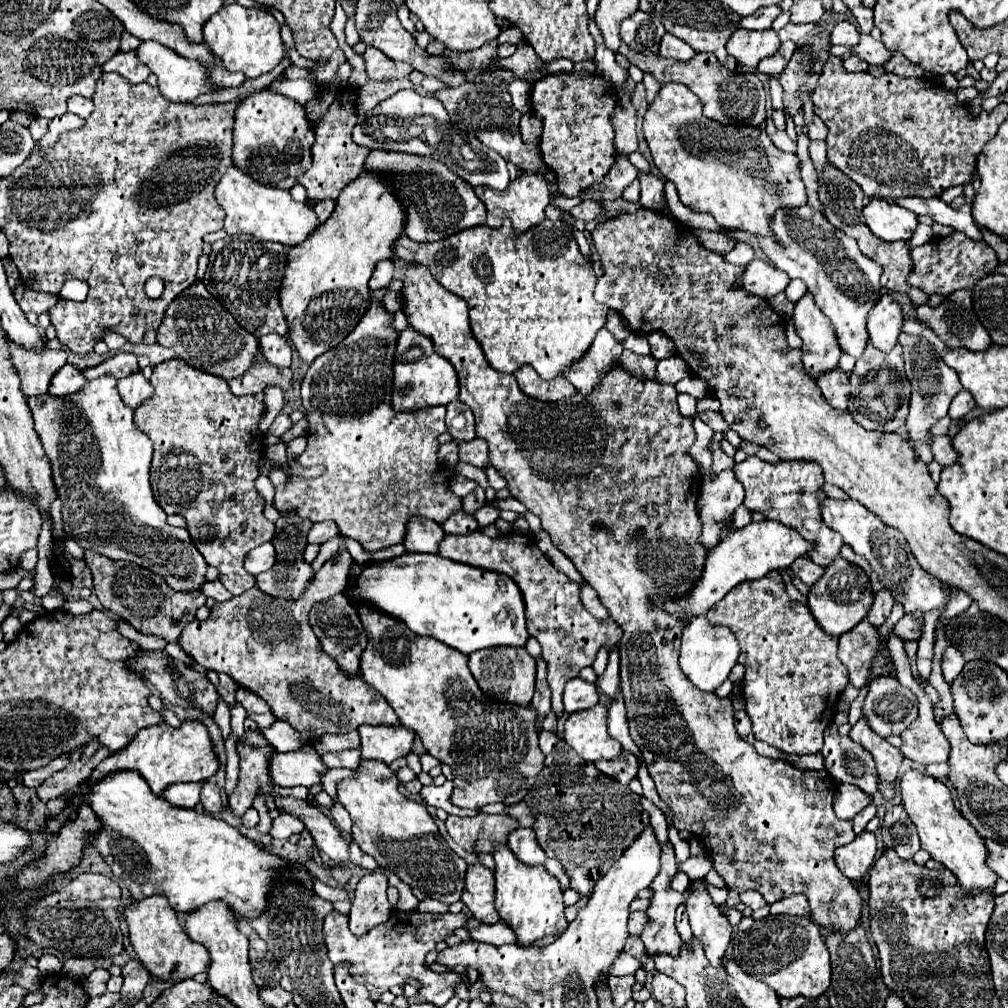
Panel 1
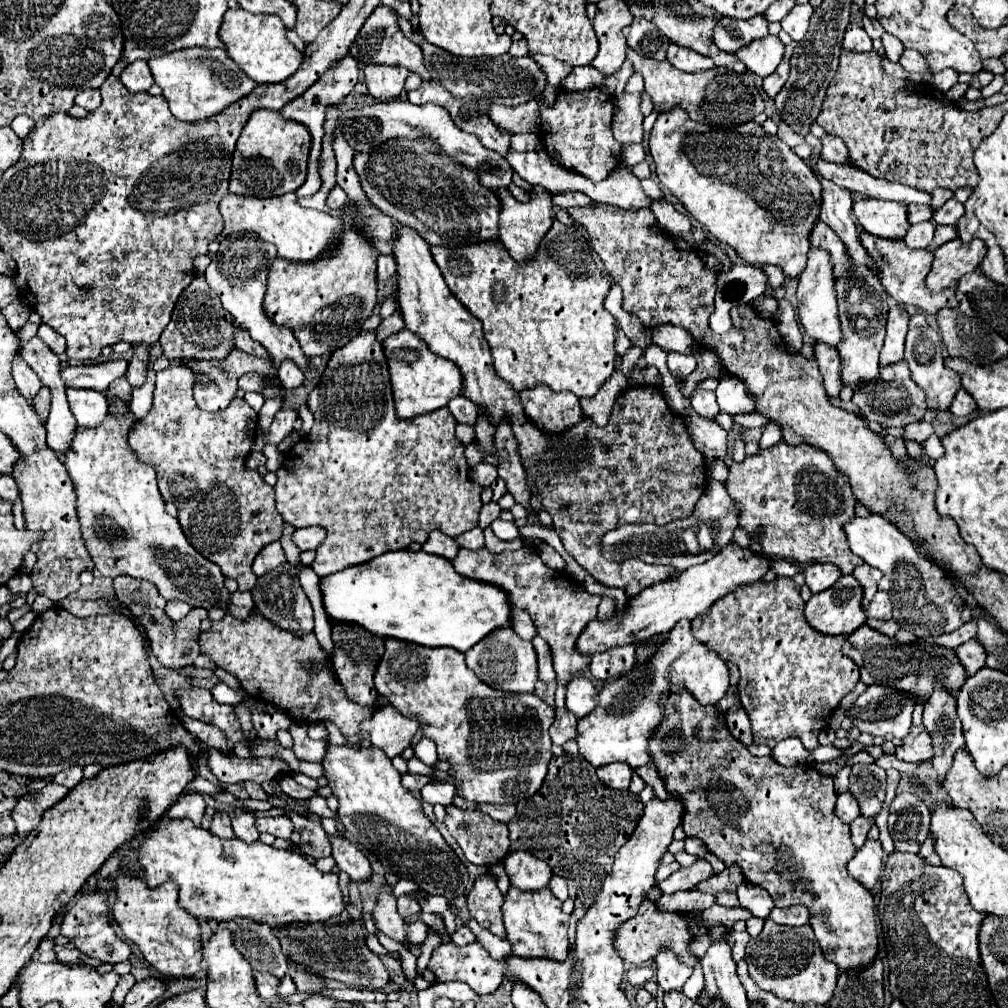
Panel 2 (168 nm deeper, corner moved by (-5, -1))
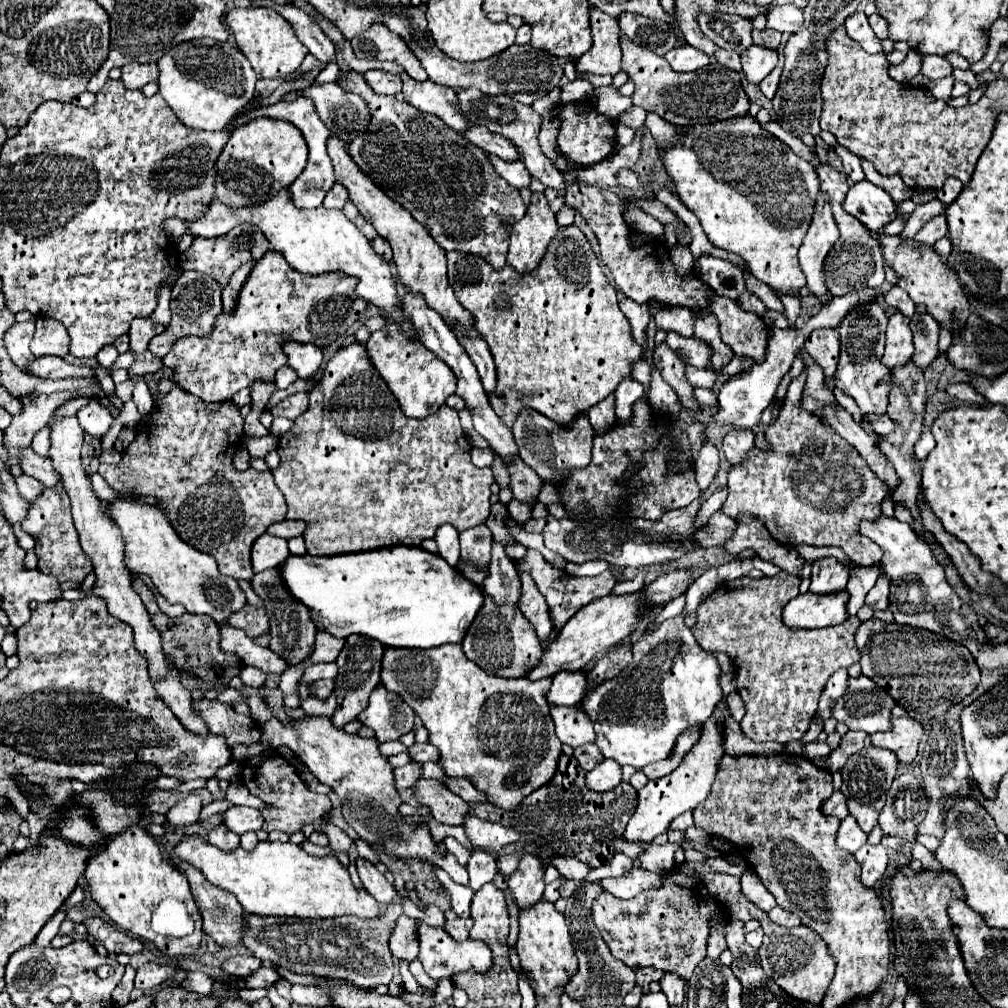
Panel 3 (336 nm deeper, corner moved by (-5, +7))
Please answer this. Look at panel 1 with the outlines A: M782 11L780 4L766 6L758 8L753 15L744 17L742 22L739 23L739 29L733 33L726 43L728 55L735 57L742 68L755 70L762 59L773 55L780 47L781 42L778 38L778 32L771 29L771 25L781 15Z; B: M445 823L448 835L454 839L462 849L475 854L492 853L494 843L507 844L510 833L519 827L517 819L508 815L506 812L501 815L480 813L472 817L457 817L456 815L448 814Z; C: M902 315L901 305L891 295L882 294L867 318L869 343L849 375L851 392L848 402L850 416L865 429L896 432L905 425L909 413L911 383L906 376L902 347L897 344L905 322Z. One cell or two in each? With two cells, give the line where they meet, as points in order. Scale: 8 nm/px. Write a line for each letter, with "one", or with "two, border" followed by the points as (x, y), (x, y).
A: two, border (739, 28), (754, 30), (770, 29)
B: one
C: two, border (869, 342), (886, 352), (896, 343)

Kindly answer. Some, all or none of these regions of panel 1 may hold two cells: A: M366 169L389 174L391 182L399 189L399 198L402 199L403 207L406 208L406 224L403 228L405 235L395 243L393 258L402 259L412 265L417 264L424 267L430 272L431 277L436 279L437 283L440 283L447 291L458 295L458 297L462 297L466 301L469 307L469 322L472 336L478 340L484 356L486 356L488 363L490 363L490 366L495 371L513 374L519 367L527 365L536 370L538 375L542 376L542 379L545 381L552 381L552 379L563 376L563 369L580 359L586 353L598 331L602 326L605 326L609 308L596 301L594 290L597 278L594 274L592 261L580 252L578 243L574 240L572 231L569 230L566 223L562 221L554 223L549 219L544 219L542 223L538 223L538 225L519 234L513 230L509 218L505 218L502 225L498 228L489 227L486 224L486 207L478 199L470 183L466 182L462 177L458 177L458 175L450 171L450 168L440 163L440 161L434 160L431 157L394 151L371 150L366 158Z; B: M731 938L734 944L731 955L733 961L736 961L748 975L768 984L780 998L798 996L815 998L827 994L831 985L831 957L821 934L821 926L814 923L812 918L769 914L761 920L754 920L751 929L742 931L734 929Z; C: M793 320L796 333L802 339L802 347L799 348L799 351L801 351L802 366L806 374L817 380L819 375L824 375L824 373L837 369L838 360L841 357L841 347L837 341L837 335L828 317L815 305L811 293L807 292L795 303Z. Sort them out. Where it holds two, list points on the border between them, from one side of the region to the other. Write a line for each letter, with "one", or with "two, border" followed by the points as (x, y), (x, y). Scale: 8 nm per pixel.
A: two, border (485, 224), (469, 226), (448, 237), (434, 241), (413, 240), (405, 235)
B: one
C: one

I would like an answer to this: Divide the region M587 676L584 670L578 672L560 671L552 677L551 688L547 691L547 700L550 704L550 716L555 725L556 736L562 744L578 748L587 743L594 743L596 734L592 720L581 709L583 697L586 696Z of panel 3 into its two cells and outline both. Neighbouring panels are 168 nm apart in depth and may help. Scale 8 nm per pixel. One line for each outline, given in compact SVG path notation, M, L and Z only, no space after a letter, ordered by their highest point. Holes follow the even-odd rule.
M584 670L557 672L552 677L551 688L547 691L547 700L550 705L580 707L588 691L587 683Z
M550 705L550 716L556 736L562 744L578 748L583 744L594 743L596 734L592 720L581 707Z

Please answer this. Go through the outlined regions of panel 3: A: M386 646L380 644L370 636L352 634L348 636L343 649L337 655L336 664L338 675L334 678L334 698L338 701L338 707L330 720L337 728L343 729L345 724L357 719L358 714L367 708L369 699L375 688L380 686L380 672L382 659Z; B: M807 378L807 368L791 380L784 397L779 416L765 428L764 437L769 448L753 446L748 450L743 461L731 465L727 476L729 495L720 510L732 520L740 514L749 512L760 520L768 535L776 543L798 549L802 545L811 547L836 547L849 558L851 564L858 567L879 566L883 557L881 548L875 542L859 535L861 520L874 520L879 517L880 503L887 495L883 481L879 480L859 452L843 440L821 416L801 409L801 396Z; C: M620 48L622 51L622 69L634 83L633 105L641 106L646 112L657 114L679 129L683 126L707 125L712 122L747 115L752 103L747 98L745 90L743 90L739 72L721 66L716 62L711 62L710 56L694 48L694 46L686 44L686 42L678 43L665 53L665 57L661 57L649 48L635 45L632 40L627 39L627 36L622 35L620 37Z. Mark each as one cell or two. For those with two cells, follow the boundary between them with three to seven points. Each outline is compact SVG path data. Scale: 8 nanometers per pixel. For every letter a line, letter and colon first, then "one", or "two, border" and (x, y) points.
A: one
B: one
C: two, border (664, 57), (672, 67), (679, 71), (693, 71), (711, 62)

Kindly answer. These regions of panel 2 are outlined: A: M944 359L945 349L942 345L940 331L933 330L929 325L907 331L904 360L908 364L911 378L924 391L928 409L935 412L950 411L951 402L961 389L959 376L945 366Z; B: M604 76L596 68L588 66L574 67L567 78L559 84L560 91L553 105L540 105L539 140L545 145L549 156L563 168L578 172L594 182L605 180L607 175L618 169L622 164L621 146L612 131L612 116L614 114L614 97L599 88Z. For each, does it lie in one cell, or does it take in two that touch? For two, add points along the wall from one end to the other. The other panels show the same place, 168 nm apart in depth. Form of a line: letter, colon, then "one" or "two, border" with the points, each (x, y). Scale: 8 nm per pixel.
A: one
B: two, border (598, 87), (580, 90), (560, 89)

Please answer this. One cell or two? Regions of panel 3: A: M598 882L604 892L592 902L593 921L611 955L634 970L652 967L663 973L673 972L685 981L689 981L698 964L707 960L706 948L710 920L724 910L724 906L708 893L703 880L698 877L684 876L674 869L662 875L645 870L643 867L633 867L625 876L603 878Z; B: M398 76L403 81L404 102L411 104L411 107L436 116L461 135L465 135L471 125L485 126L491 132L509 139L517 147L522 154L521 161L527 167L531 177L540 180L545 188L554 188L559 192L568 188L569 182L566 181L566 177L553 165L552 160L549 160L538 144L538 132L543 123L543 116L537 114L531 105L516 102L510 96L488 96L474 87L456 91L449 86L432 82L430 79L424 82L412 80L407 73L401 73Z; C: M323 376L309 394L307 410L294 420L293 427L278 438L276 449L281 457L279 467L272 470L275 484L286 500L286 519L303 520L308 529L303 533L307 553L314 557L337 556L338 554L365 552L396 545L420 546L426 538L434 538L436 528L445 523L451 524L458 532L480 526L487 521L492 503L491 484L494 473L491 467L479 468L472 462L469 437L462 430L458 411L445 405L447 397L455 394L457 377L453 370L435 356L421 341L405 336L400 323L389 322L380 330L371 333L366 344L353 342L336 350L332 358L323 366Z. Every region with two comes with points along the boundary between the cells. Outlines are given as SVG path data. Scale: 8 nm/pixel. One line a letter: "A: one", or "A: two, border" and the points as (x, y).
A: two, border (664, 875), (661, 885), (641, 891), (628, 899), (617, 897), (607, 890), (604, 891)
B: two, border (458, 91), (459, 109), (471, 124)
C: two, border (364, 345), (370, 362), (398, 402), (400, 409), (408, 417), (424, 417), (444, 405)

